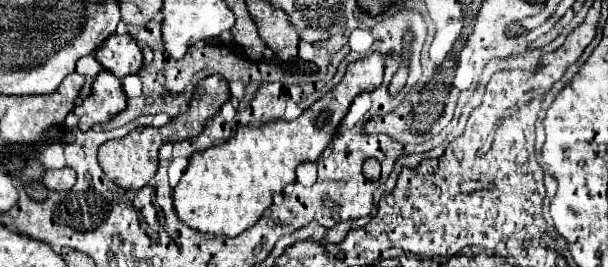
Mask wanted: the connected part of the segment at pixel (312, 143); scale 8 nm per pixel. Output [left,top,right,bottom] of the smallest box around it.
[173,54,383,236]

